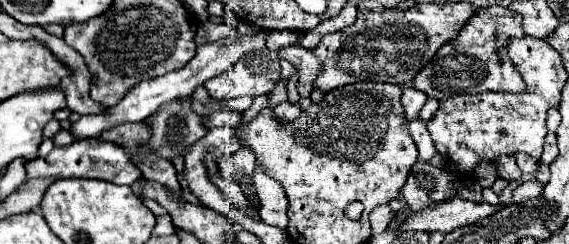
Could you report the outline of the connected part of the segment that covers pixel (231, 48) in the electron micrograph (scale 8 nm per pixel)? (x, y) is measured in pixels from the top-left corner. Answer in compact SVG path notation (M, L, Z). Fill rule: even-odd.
M259 31L255 37L227 37L227 39L221 39L221 41L215 41L215 43L205 43L205 45L199 45L197 47L197 55L191 59L191 63L187 63L187 67L179 69L179 71L173 71L173 73L167 73L167 75L161 75L161 77L155 77L155 79L147 79L147 81L139 81L137 85L133 85L127 95L115 105L115 107L109 107L105 113L93 113L93 115L83 115L79 121L71 123L71 129L69 133L75 137L75 139L97 139L103 131L107 129L113 129L121 123L133 123L133 121L145 121L149 119L155 111L159 111L161 105L165 103L171 103L175 99L181 99L181 97L189 97L193 93L193 89L197 85L203 85L207 79L227 71L229 67L235 65L235 61L247 53L247 51L257 51L257 49L263 49L265 47L265 37L263 33Z

